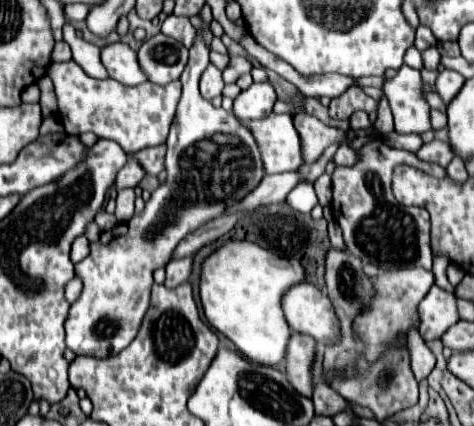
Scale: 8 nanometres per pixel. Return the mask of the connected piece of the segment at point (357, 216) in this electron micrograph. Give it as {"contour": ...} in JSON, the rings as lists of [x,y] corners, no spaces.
{"contour":[[[382,140],[368,142],[360,152],[360,162],[352,168],[336,168],[332,174],[332,208],[338,226],[344,232],[344,242],[350,254],[358,256],[364,264],[374,264],[382,270],[398,270],[420,266],[432,270],[430,248],[430,216],[424,208],[402,206],[392,194],[392,172],[396,166],[406,164],[434,178],[444,178],[446,170],[438,164],[422,162],[416,154],[386,146]]]}

